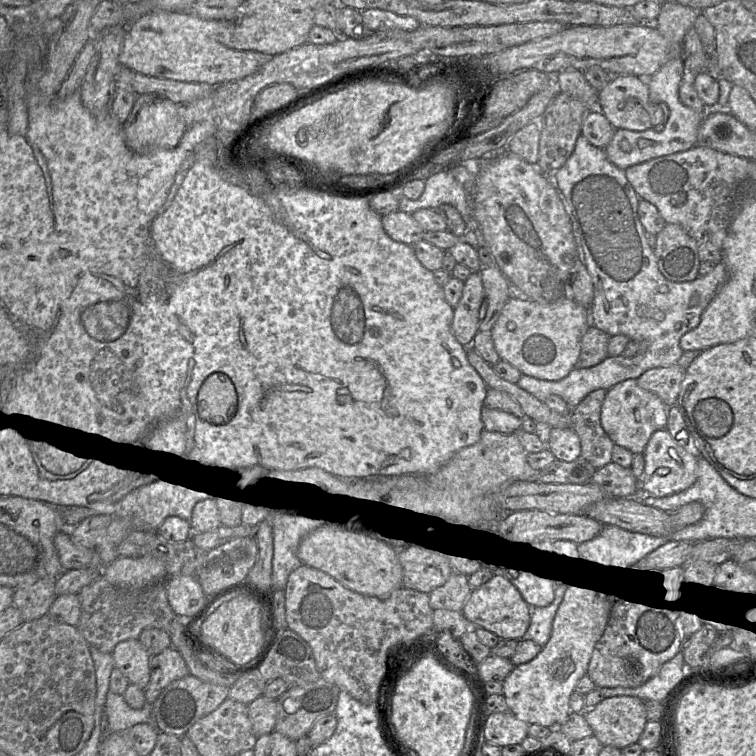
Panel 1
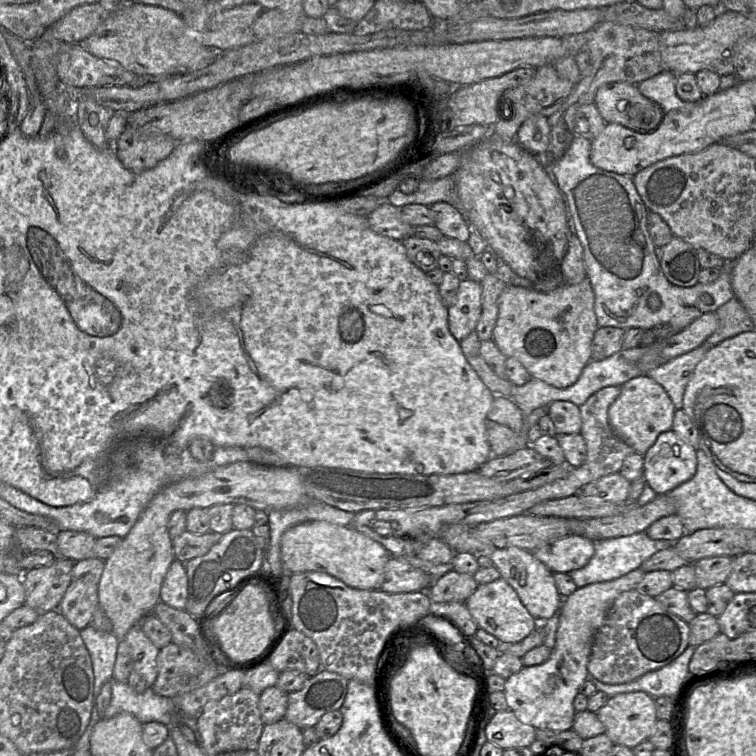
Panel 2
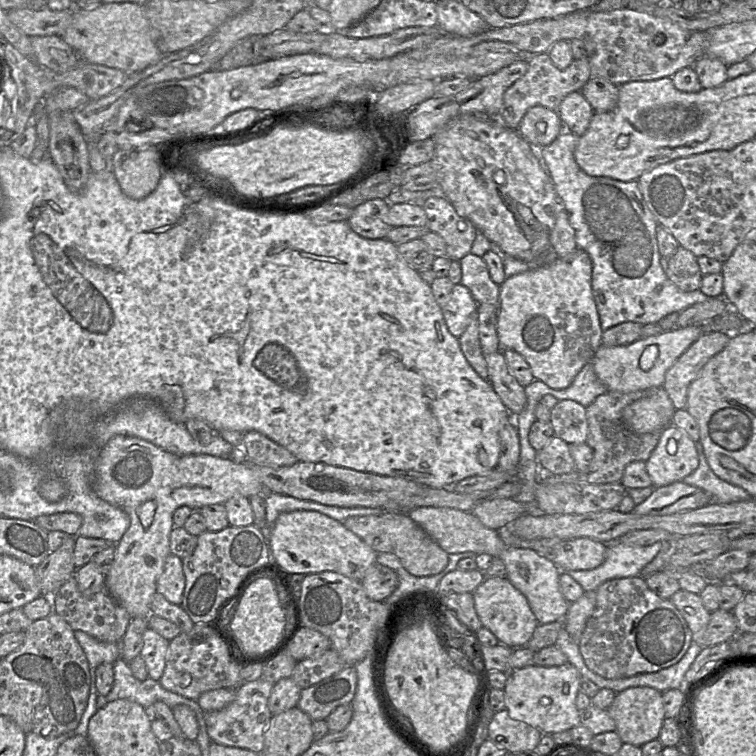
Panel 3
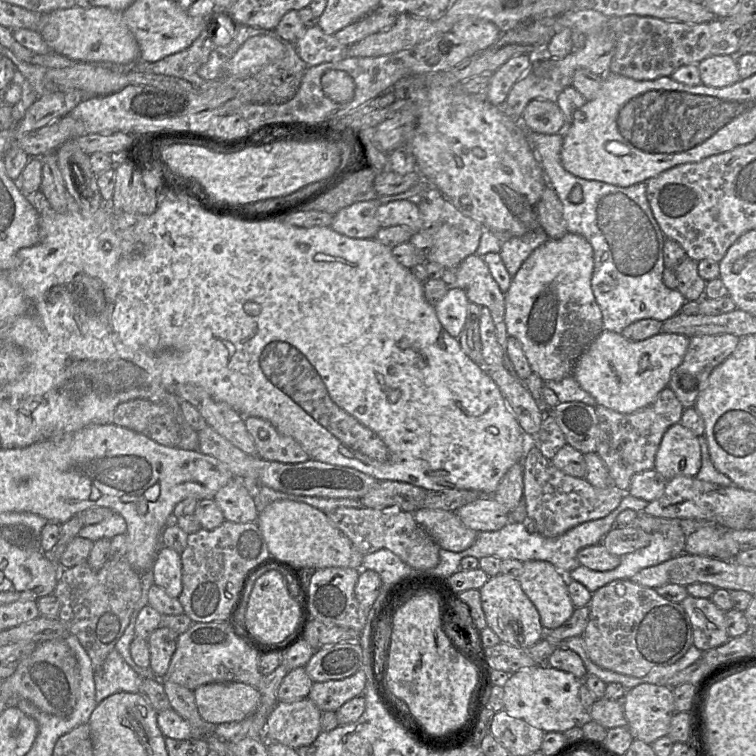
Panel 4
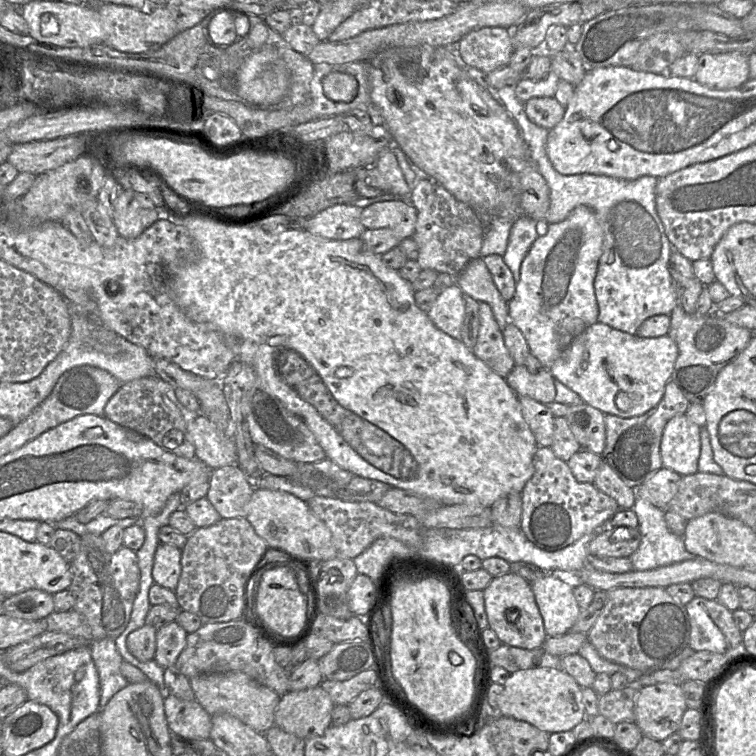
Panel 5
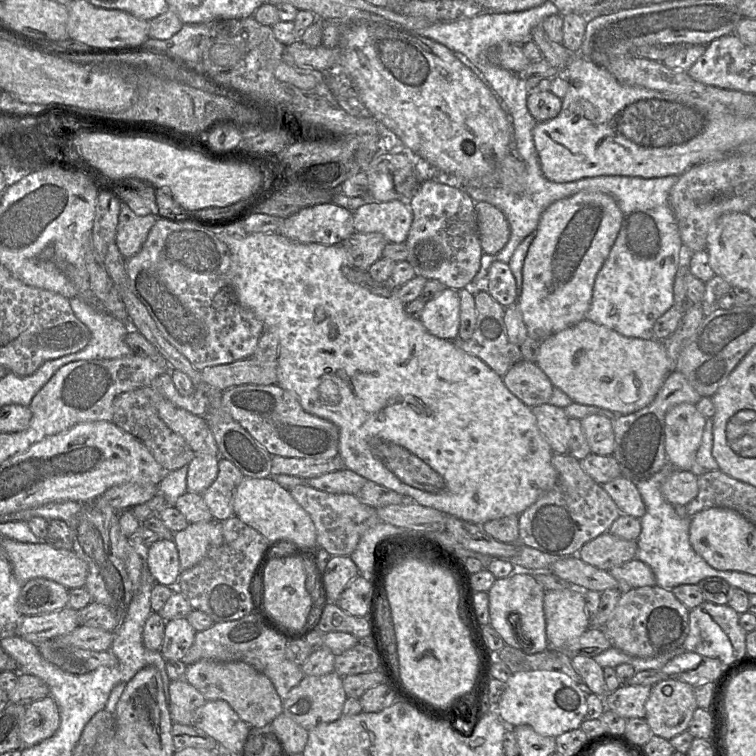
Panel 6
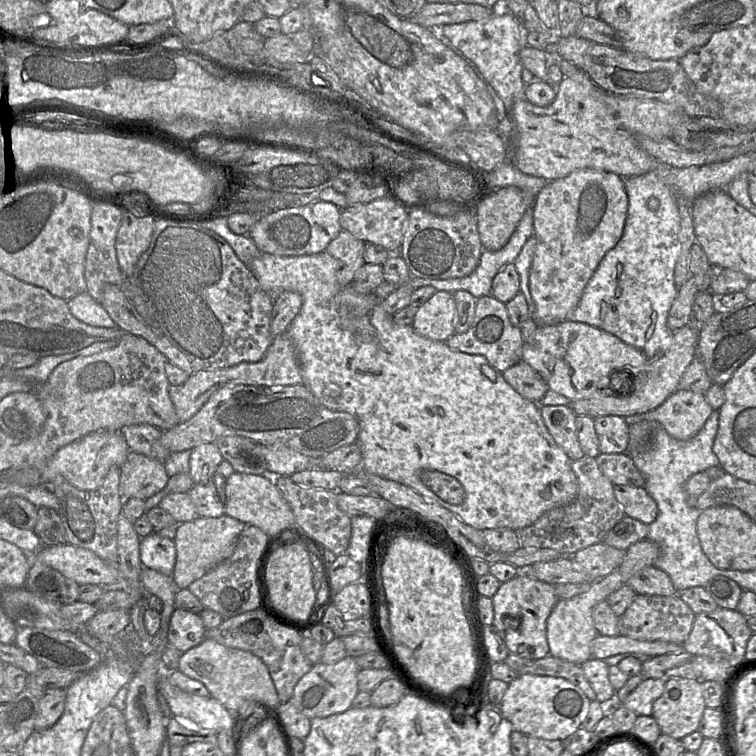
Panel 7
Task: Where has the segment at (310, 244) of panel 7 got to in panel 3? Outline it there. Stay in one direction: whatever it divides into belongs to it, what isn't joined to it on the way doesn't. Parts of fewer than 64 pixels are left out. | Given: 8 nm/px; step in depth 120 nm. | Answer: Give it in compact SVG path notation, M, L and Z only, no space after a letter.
M371 199L353 209L348 219L351 229L367 239L385 239L393 228L386 223L390 206L384 199Z

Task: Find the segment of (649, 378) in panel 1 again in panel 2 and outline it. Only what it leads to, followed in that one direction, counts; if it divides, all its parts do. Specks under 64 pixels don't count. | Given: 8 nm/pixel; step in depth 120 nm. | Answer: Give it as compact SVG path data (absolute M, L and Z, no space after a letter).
M700 345L660 365L648 374L665 389L675 409L682 409L687 383L691 379L695 367L709 349Z

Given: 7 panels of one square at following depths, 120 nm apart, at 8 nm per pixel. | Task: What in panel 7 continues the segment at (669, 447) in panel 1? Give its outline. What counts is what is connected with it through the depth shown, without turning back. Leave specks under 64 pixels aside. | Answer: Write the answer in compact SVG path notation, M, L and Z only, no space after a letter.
M678 389L663 404L633 419L657 421L672 437L687 440L702 429L713 411L705 394Z

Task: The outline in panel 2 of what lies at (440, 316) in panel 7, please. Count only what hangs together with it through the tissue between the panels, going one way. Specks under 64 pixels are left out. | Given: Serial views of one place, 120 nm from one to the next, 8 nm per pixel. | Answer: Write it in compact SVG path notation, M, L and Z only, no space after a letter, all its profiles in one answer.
M472 280L459 284L456 302L448 307L448 326L459 342L476 330L482 312L482 286Z

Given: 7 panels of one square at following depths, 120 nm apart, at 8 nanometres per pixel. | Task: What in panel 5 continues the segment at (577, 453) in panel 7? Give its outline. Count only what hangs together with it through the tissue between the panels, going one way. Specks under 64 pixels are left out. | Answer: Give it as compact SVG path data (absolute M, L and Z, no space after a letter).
M518 396L522 415L529 425L538 446L551 447L554 434L554 416L546 404L527 396Z

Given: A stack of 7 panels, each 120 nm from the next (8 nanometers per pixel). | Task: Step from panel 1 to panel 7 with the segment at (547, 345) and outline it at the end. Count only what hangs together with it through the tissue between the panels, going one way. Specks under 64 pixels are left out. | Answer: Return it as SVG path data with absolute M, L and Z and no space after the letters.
M579 169L564 178L548 181L541 189L533 203L533 236L537 245L529 274L529 289L535 304L531 318L538 326L560 323L575 309L599 263L621 239L627 213L624 178L612 172Z

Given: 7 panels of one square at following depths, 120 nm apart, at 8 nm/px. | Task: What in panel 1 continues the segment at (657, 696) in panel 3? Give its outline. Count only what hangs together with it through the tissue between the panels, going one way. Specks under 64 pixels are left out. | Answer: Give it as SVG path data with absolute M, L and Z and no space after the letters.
M633 696L605 698L594 708L587 708L581 713L584 713L593 735L603 746L614 746L621 750L638 742L648 722L645 701Z

